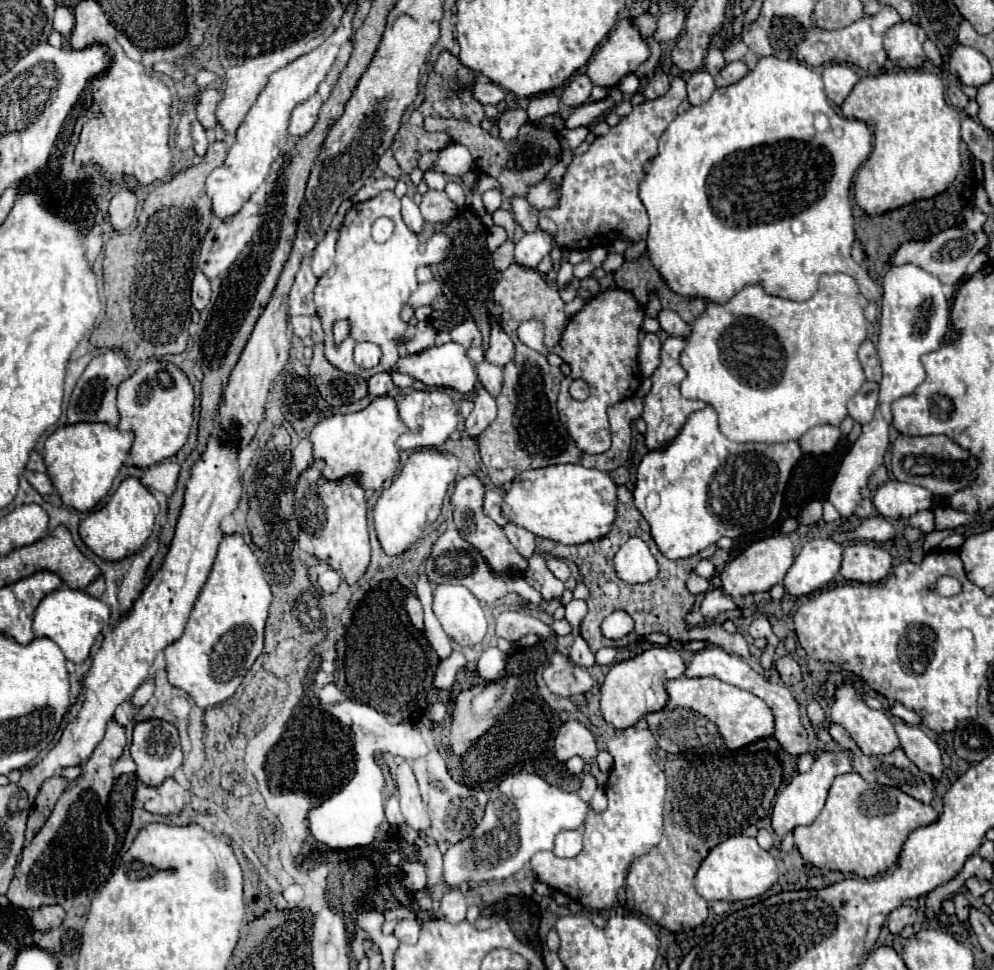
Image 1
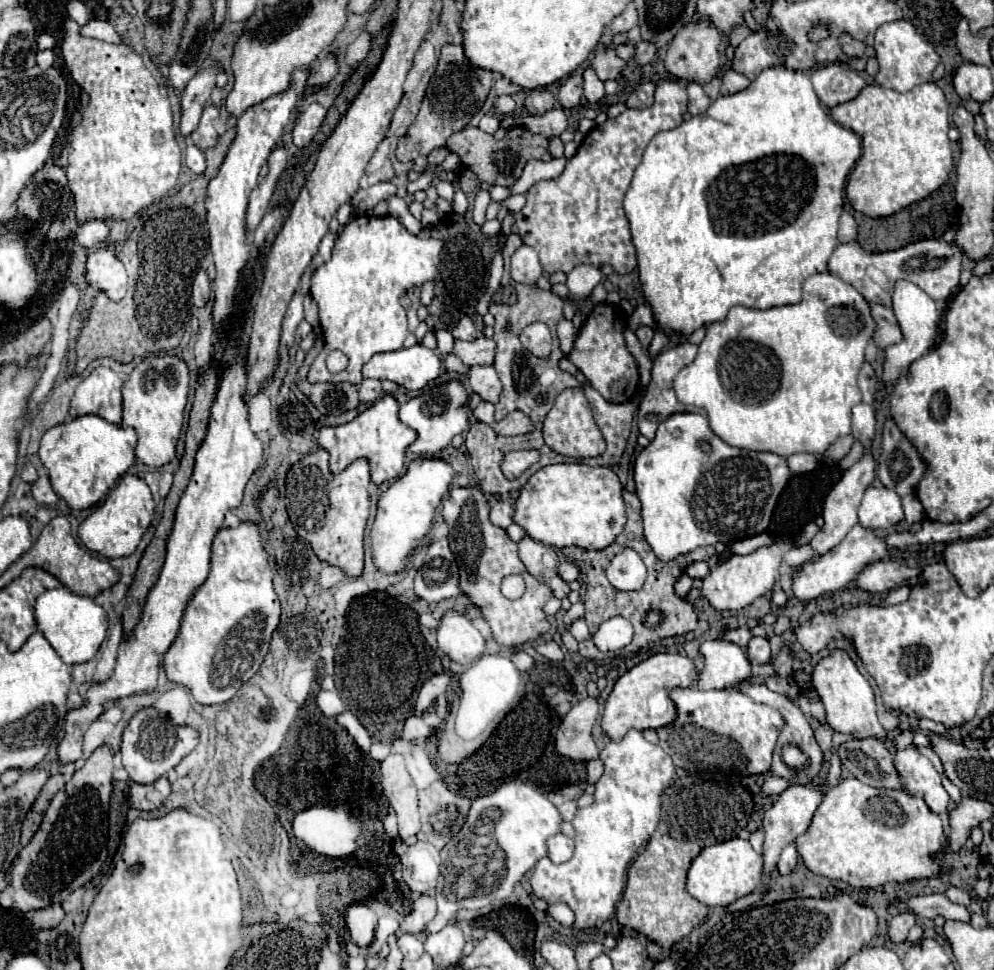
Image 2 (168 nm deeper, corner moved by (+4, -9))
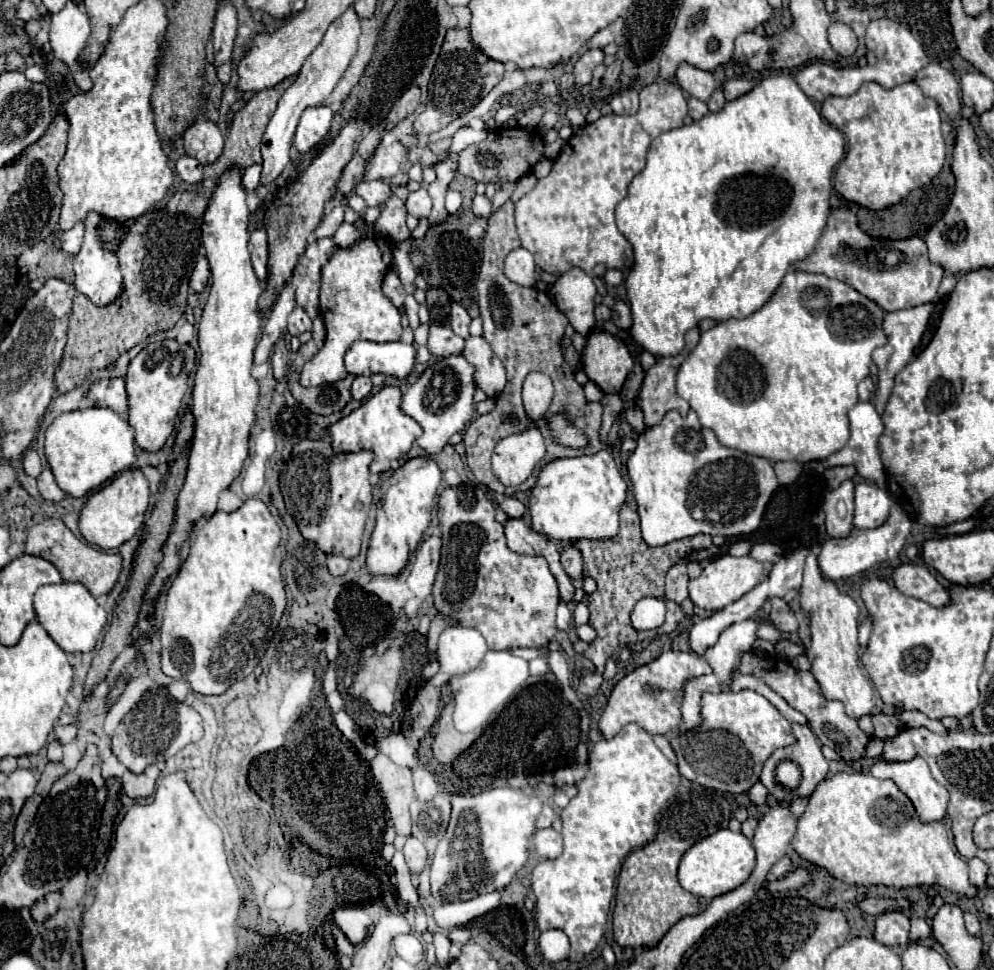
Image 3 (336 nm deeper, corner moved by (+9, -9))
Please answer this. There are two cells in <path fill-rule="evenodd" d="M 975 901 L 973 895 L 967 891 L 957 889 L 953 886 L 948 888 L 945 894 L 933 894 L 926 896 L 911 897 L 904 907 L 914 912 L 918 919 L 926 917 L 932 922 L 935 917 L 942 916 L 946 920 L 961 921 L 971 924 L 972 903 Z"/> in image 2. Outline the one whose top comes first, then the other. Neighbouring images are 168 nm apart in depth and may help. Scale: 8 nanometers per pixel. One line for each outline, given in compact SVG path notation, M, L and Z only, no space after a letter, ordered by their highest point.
M953 886L946 890L945 896L948 897L950 901L953 901L953 903L958 903L959 905L965 905L969 907L972 907L973 905L970 901L972 901L972 899L973 902L975 901L973 895L968 894L967 891L957 889Z
M945 894L911 897L904 907L914 912L920 920L926 917L928 922L932 922L935 917L942 916L946 920L971 924L971 907L953 903Z

